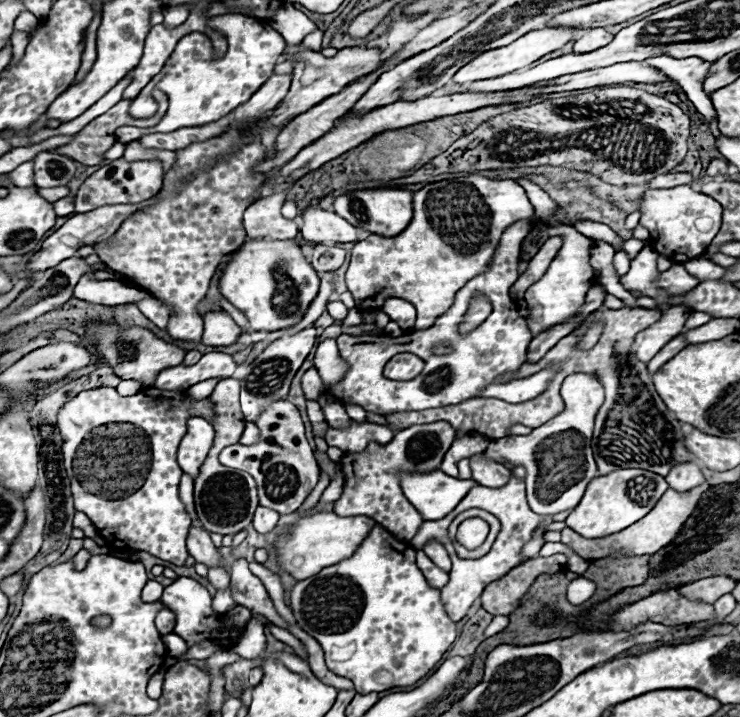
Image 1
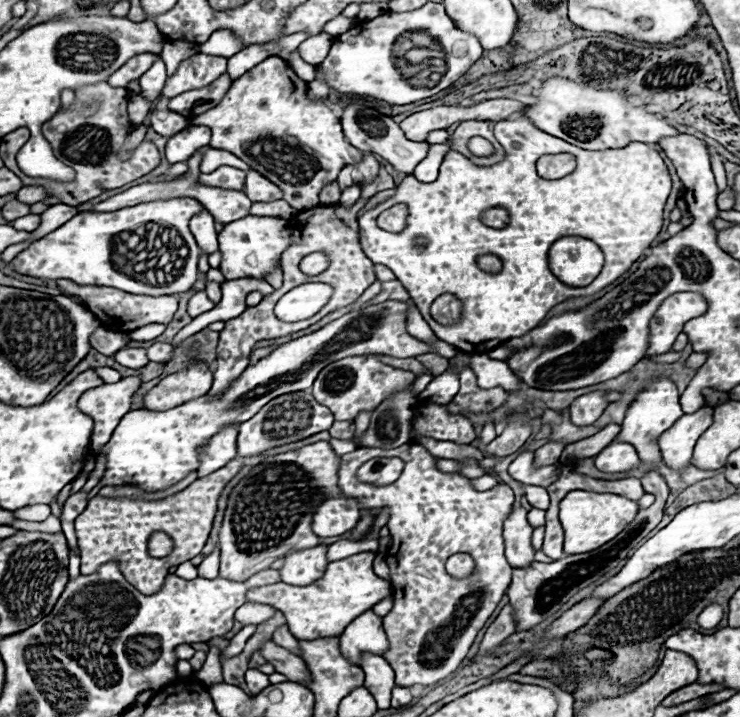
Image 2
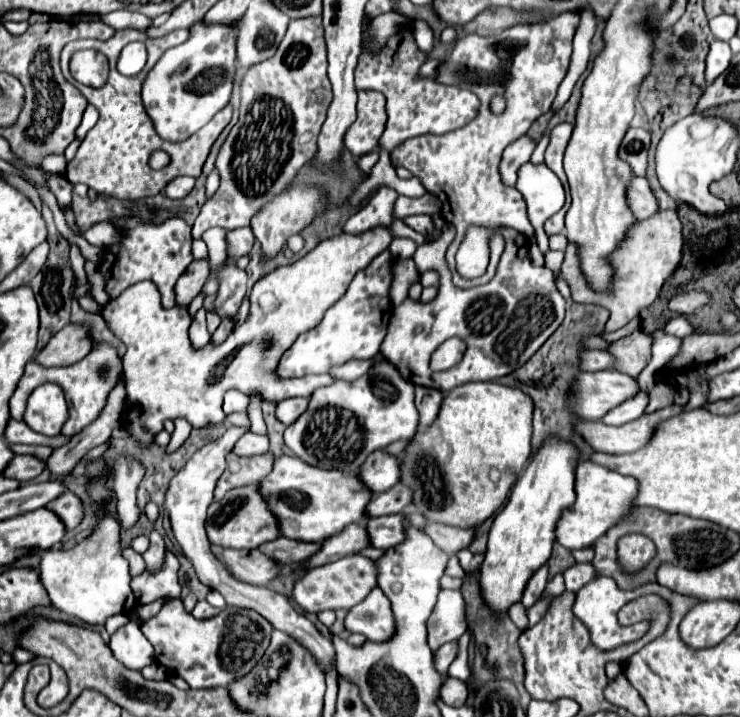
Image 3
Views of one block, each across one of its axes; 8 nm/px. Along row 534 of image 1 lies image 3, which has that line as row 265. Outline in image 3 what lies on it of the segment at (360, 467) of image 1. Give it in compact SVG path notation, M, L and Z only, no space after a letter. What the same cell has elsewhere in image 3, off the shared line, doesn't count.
M398 260L394 264L394 280L392 280L392 288L390 288L390 298L392 298L394 306L404 302L404 298L408 296L410 284L418 278L420 278L420 274L412 260Z

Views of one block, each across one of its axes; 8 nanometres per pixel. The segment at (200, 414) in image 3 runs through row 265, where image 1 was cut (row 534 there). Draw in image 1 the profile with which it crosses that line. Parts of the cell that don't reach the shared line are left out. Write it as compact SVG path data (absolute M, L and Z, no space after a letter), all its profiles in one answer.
M320 512L306 516L290 526L290 532L276 540L278 564L290 572L296 580L316 576L322 568L338 564L350 558L374 528L374 520L368 516L336 516L334 512Z

